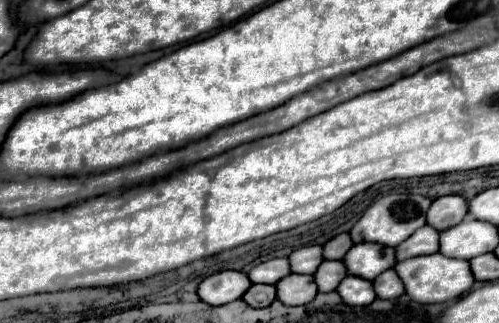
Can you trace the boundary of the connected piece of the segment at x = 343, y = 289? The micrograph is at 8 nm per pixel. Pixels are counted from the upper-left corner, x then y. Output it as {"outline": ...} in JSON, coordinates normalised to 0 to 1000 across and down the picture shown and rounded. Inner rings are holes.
{"outline":[[[693,851],[677,882],[677,913],[693,944],[741,944],[741,932],[754,926],[754,907],[745,895],[745,876],[721,858]]]}

